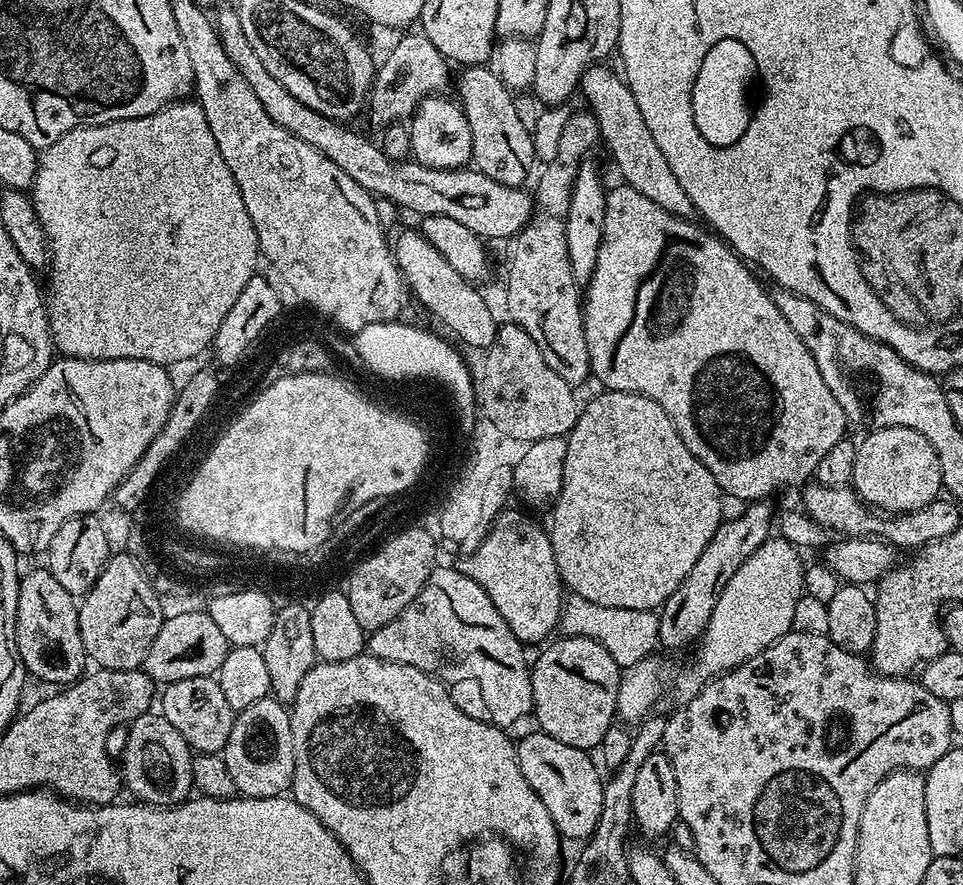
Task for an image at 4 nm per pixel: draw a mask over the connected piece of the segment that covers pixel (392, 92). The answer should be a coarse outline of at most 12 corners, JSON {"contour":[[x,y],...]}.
{"contour":[[419,31],[375,69],[366,112],[407,121],[449,91],[450,61]]}

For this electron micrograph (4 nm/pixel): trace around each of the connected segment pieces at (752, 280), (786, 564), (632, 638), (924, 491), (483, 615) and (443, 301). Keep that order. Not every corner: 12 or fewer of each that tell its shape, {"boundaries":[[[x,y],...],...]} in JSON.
{"boundaries":[[[608,192],[591,375],[723,494],[811,481],[850,421],[719,236]],[[803,510],[726,582],[680,676],[695,694],[793,631],[830,533]],[[564,601],[564,636],[606,646],[621,668],[657,649],[654,610]],[[918,430],[859,441],[851,487],[884,514],[941,495],[938,454]],[[459,567],[371,633],[470,718],[532,712],[525,645]],[[418,230],[394,240],[407,291],[472,348],[498,319]]]}

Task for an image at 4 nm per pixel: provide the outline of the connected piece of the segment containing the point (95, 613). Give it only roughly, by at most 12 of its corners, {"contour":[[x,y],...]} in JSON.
{"contour":[[130,555],[79,601],[85,657],[140,668],[166,612]]}

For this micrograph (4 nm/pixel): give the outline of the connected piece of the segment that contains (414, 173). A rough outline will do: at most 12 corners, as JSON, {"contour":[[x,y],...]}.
{"contour":[[235,7],[216,33],[262,110],[373,197],[455,218],[485,241],[532,219],[524,188],[392,161],[298,102],[254,54]]}

